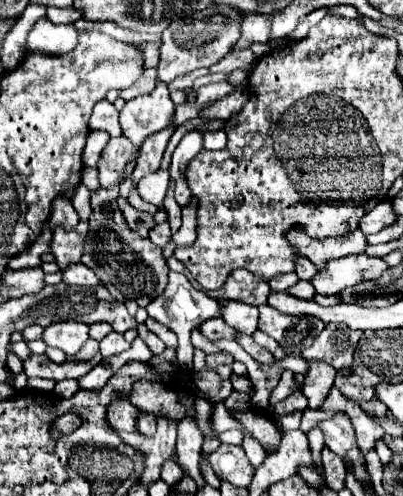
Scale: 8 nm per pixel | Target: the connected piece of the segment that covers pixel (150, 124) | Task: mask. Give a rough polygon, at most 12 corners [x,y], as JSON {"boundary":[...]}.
{"boundary":[[158,83],[120,111],[122,135],[142,145],[170,125],[174,103]]}

